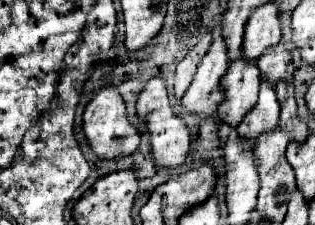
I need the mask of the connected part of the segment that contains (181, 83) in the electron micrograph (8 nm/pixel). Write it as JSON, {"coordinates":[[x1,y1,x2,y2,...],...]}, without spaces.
{"coordinates":[[207,32,201,42,179,62,177,66,177,74,175,74,175,98,177,98,177,104,181,104,181,98,183,94,187,92,189,84,193,82,193,76,195,76,195,70,197,70,197,64,201,62,201,56,205,56,205,52,209,50,209,44,211,44,211,34]]}

